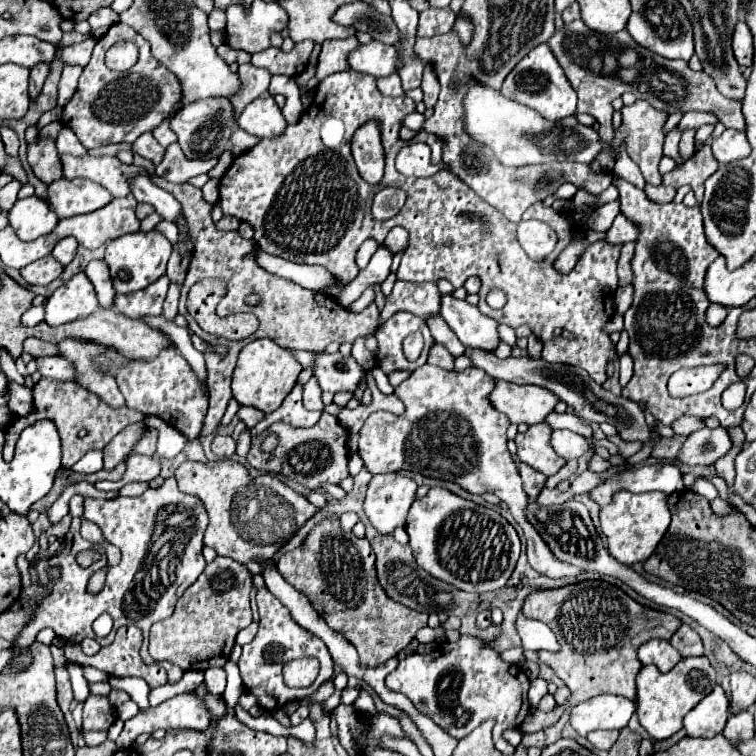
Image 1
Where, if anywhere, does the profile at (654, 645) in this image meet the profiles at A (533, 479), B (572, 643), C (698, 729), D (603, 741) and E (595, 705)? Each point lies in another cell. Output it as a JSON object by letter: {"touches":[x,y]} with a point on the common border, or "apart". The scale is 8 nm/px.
{"A":"apart","B":{"touches":[646,642]},"C":"apart","D":"apart","E":"apart"}

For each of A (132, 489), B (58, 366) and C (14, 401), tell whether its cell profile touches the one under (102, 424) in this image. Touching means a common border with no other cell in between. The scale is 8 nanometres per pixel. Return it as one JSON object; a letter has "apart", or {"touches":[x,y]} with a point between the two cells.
{"A":"apart","B":{"touches":[59,379]},"C":{"touches":[33,406]}}

